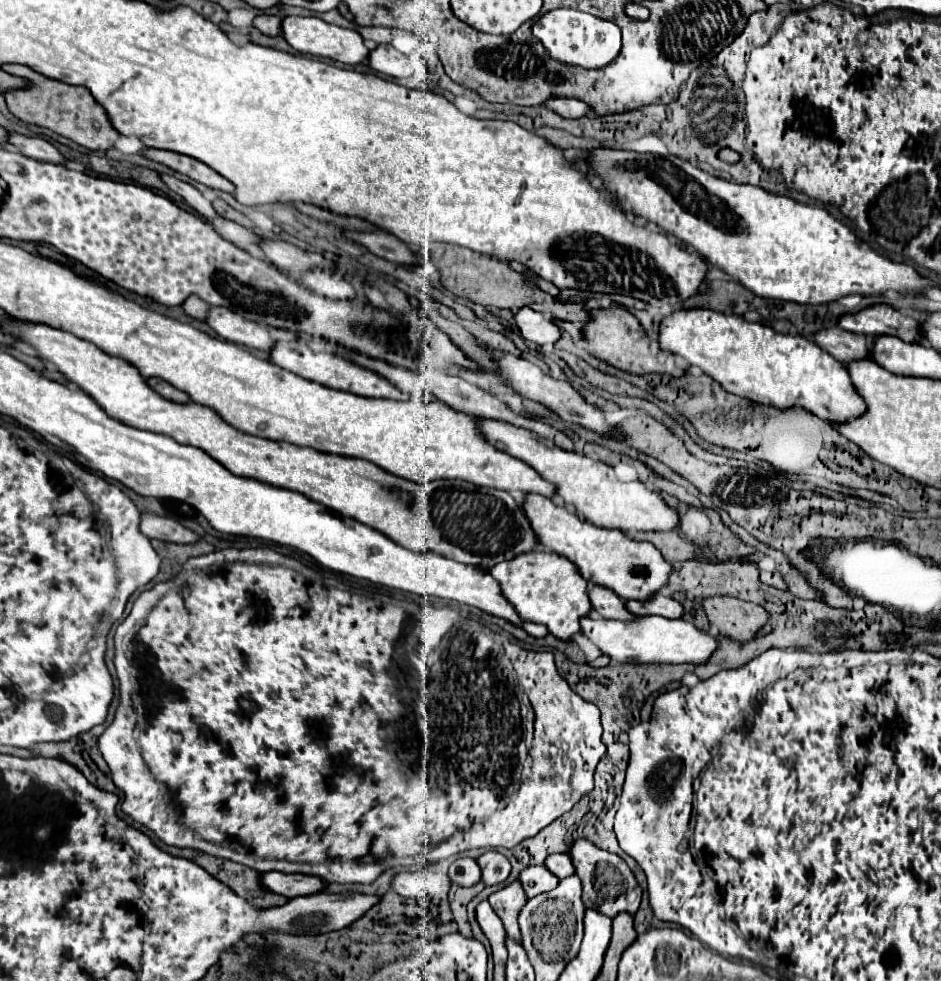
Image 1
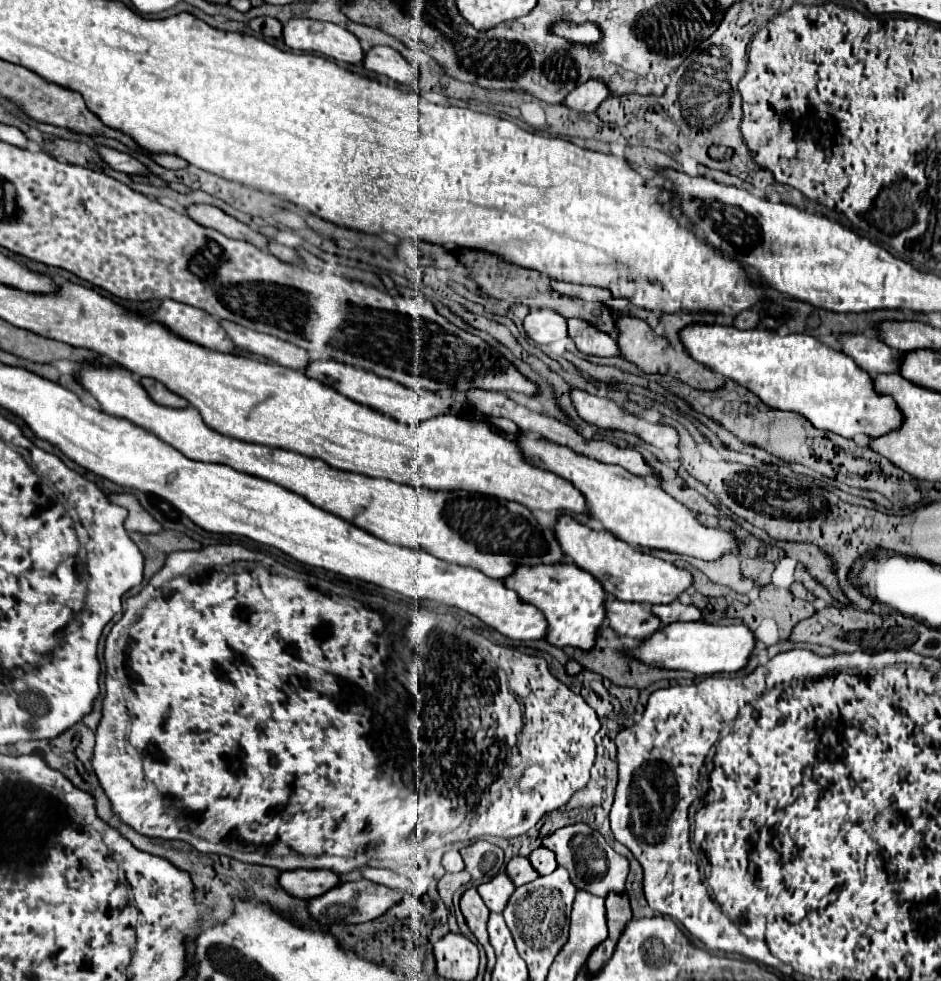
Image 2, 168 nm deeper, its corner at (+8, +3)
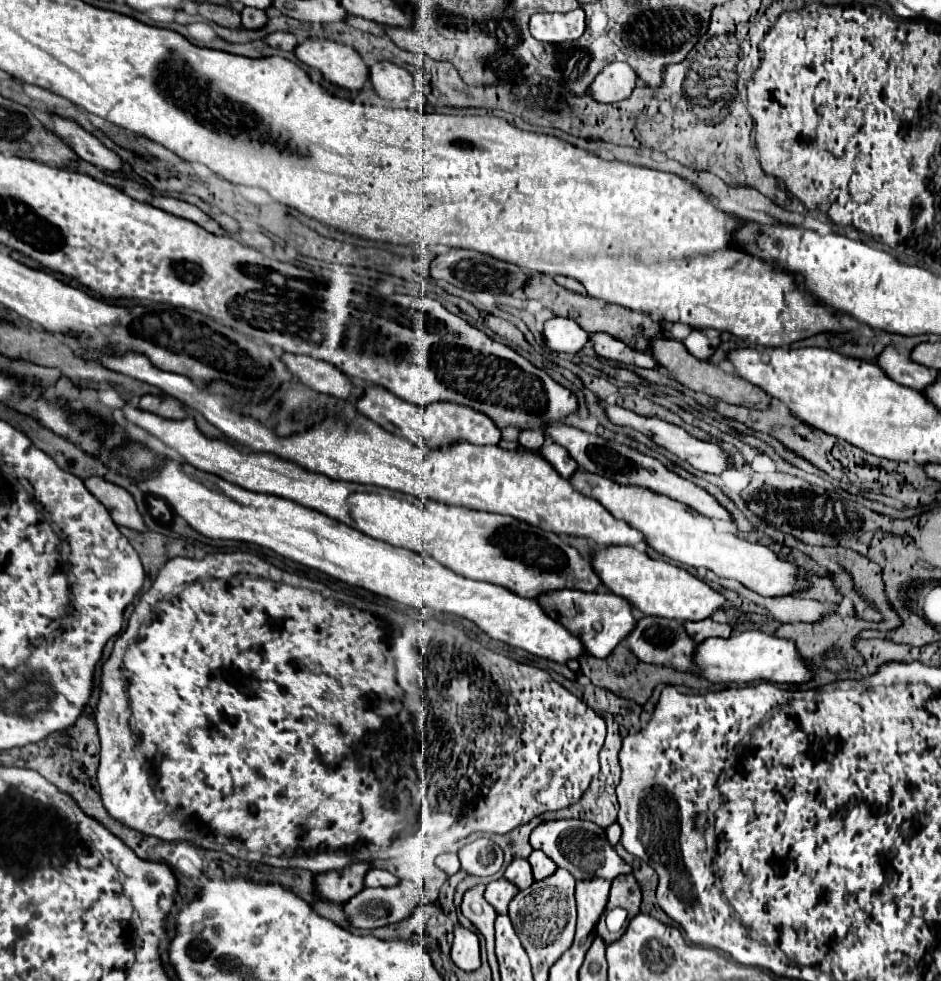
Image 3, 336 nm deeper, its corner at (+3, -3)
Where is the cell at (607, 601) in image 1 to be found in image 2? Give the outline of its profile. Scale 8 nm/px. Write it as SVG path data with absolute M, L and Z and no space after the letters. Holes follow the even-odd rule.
M607 597L605 615L617 635L627 635L635 641L641 641L641 637L647 637L647 633L653 633L653 629L661 627L661 621L651 613L651 605L639 605Z

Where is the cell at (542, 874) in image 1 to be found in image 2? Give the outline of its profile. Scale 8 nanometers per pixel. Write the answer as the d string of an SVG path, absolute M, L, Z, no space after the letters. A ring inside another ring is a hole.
M513 857L509 861L509 865L507 865L507 875L509 875L509 879L513 881L515 887L521 887L525 883L535 881L535 877L539 873L533 869L533 865L529 863L529 859L525 859L525 857Z

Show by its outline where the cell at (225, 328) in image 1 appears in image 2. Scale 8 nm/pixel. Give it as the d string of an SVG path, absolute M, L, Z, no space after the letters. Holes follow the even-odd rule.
M221 321L221 327L231 337L231 341L243 351L265 357L289 369L305 369L305 365L309 363L309 355L305 353L305 349L295 347L293 343L281 341L267 333L245 329L243 325L237 325L233 321Z

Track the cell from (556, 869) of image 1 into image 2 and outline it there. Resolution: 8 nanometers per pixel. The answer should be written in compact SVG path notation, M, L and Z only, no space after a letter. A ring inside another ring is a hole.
M539 847L529 855L531 865L537 869L539 875L551 875L557 869L557 861L555 861L555 853L549 851L547 847Z

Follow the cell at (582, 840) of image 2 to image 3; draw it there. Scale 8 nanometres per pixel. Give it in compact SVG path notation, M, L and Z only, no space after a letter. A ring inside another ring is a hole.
M560 819L560 821L546 821L540 823L530 833L530 845L532 849L544 851L558 867L570 871L574 879L592 879L592 877L604 877L614 879L624 873L632 873L632 867L618 857L614 847L608 843L604 829L600 829L592 821L580 821L580 819Z

